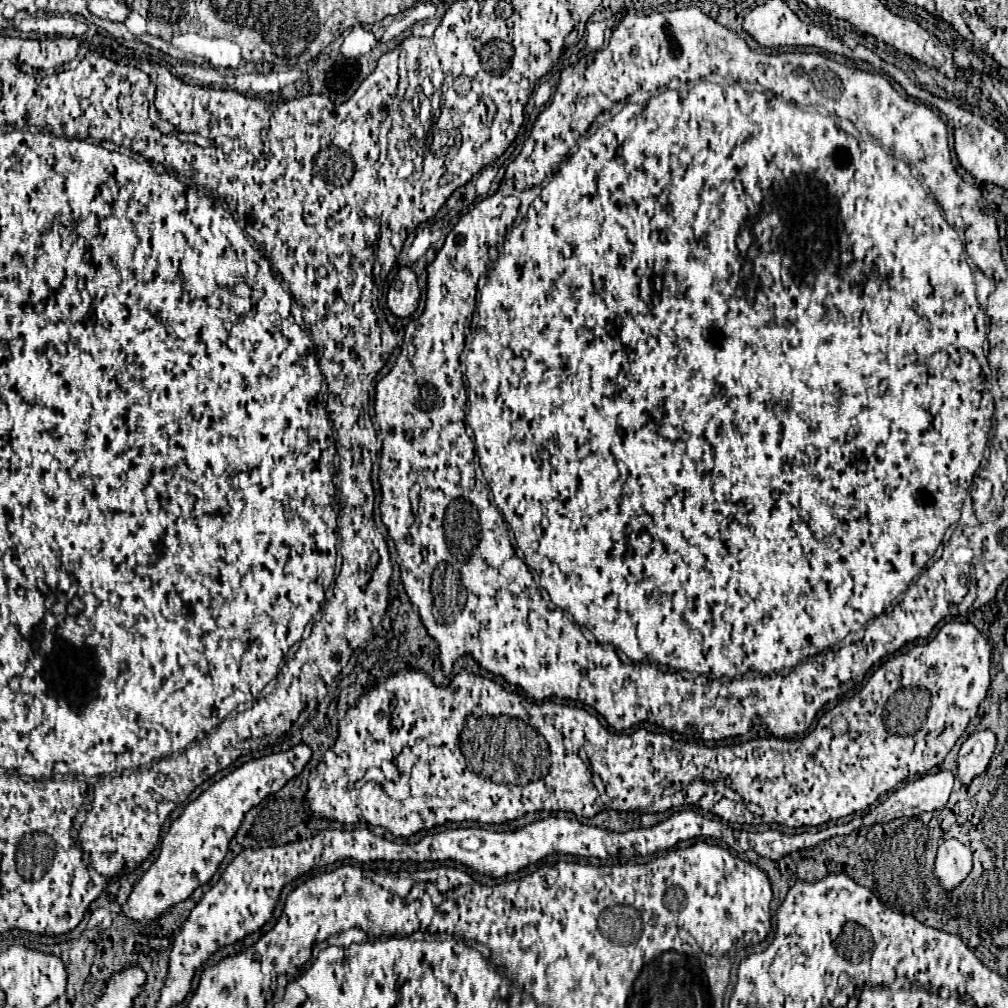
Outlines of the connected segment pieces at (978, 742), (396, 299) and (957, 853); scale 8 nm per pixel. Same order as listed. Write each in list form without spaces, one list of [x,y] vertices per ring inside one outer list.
[[[992,730],[974,732],[962,744],[958,754],[958,772],[956,778],[962,784],[970,784],[974,776],[982,774],[996,750],[996,734]]]
[[[402,268],[388,292],[388,308],[392,310],[394,316],[406,318],[416,310],[418,300],[420,300],[420,288],[416,274],[410,268]]]
[[[946,840],[938,846],[934,876],[938,886],[952,894],[972,870],[972,852],[958,840]]]

